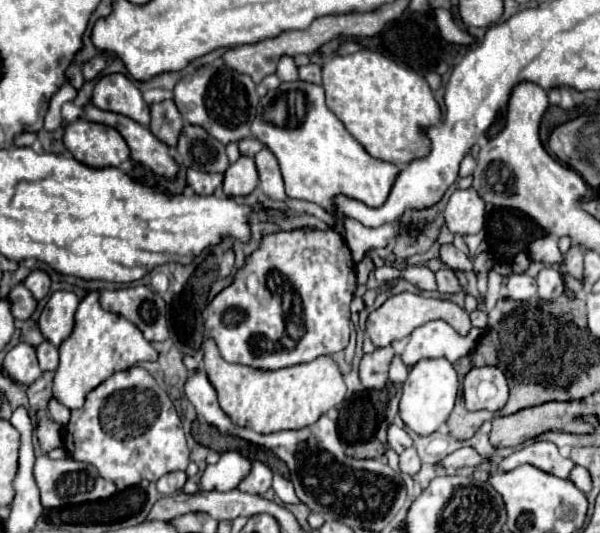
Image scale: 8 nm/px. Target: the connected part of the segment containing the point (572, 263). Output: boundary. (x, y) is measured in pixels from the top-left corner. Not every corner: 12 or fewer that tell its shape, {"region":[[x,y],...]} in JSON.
{"region":[[573,243],[561,271],[583,277],[583,249]]}

